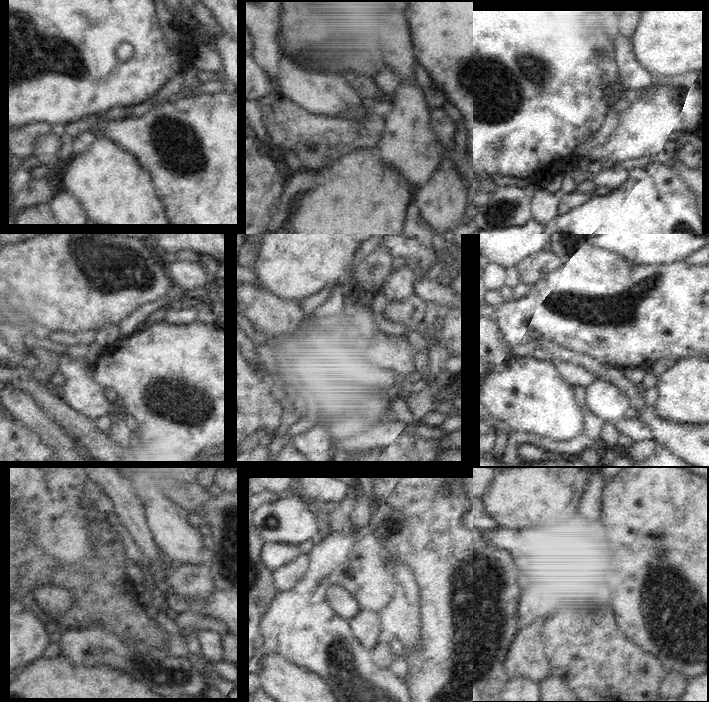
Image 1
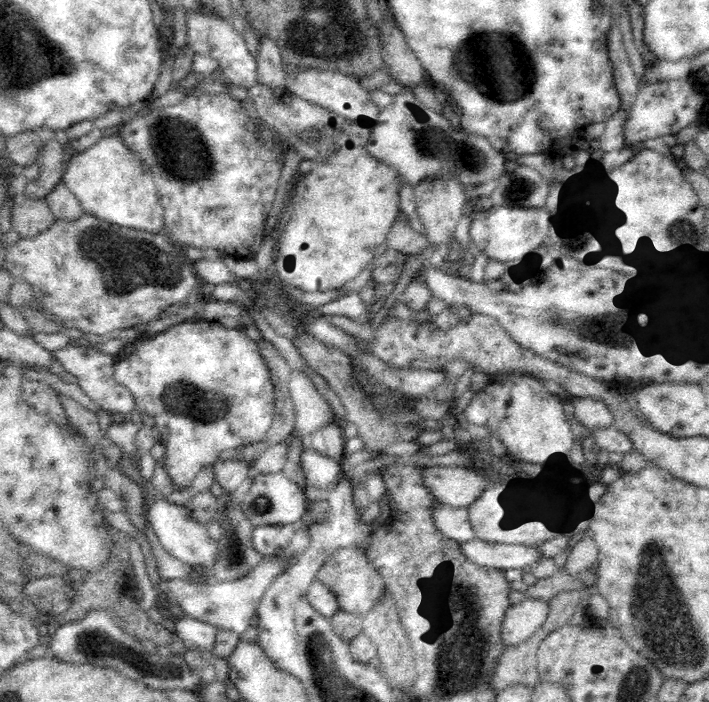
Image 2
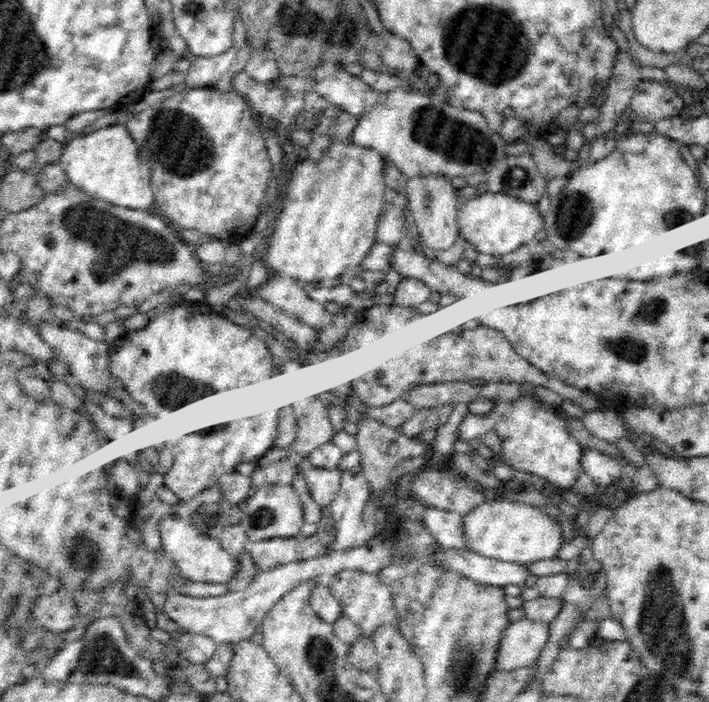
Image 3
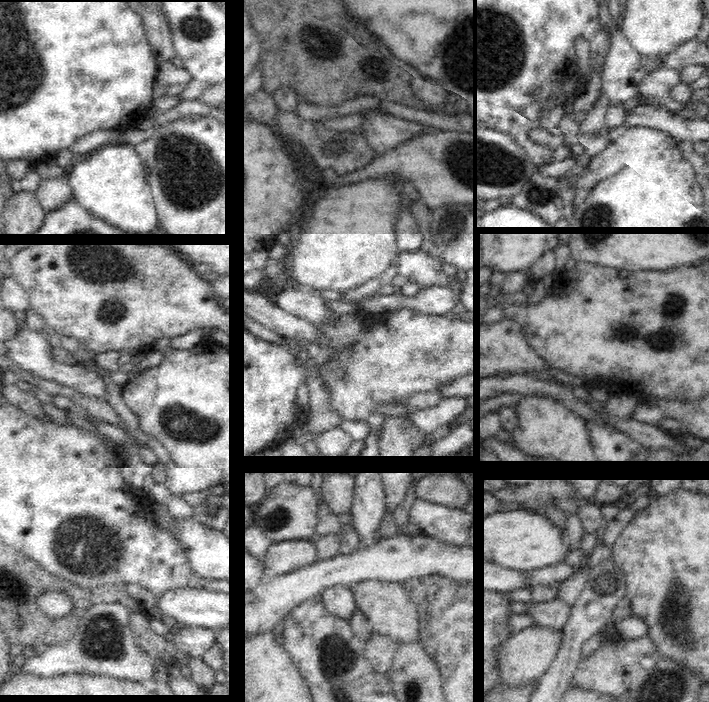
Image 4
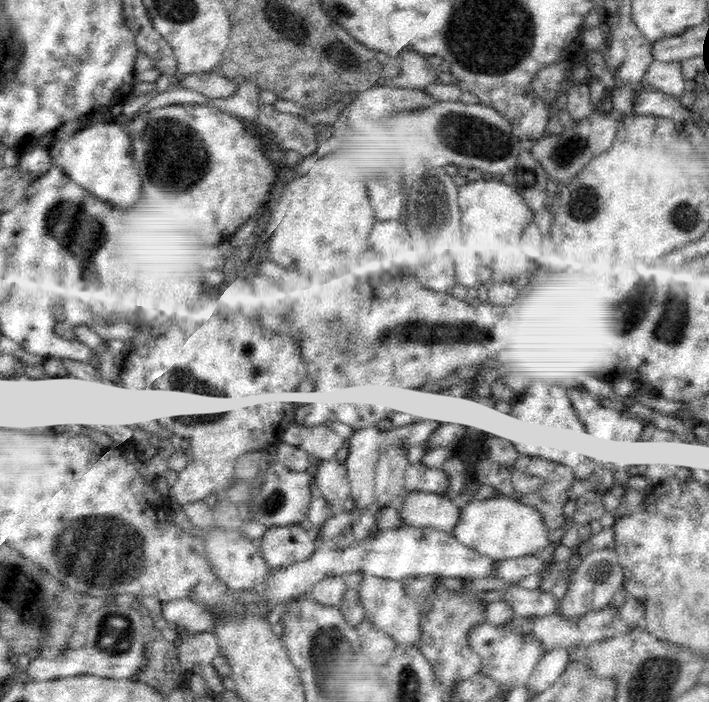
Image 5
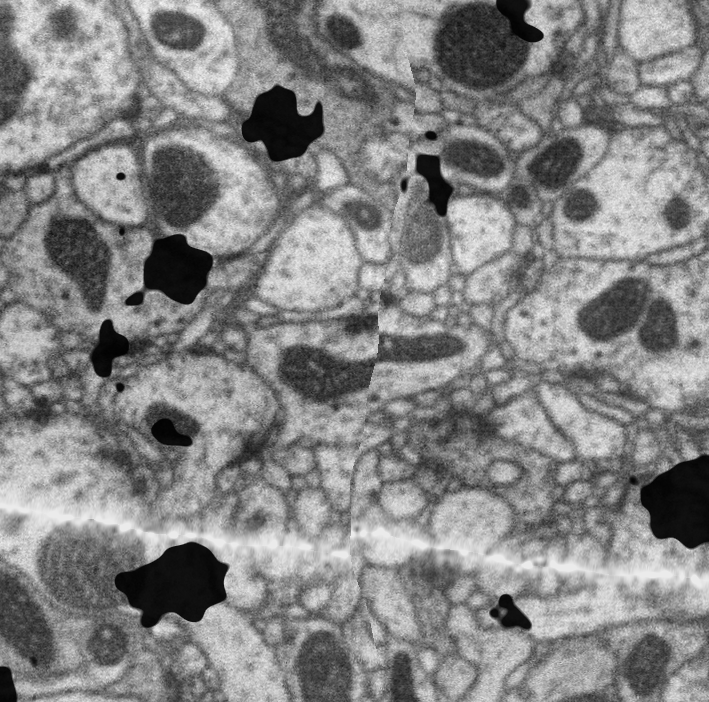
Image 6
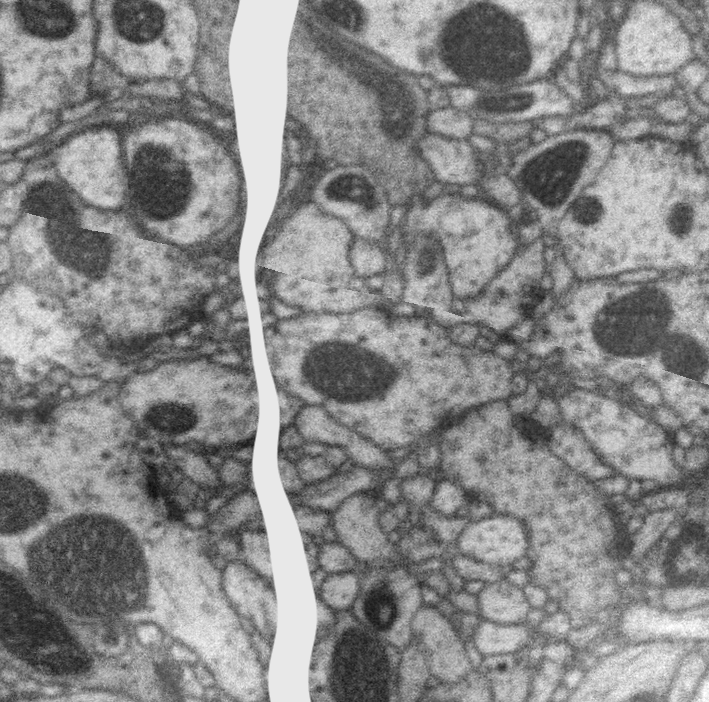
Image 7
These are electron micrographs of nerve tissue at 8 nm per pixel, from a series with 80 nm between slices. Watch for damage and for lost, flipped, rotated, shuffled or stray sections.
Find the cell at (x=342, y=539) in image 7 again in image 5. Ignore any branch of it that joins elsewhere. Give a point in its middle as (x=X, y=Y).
(x=331, y=482)

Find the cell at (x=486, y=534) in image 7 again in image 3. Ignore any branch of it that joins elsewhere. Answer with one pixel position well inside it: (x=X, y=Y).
(x=516, y=533)

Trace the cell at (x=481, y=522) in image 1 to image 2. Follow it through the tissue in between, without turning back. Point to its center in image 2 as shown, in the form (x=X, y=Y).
(x=453, y=523)

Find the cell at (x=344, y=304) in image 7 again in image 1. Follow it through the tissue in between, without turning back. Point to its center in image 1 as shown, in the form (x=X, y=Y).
(x=357, y=209)

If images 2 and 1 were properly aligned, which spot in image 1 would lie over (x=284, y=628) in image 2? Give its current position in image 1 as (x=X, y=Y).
(x=304, y=626)

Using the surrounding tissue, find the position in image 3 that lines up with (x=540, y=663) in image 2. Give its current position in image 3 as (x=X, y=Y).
(x=546, y=680)

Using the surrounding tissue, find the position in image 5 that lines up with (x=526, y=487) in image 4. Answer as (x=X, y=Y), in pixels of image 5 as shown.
(x=518, y=471)

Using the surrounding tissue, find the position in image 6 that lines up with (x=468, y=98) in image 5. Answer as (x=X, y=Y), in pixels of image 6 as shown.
(x=461, y=114)

